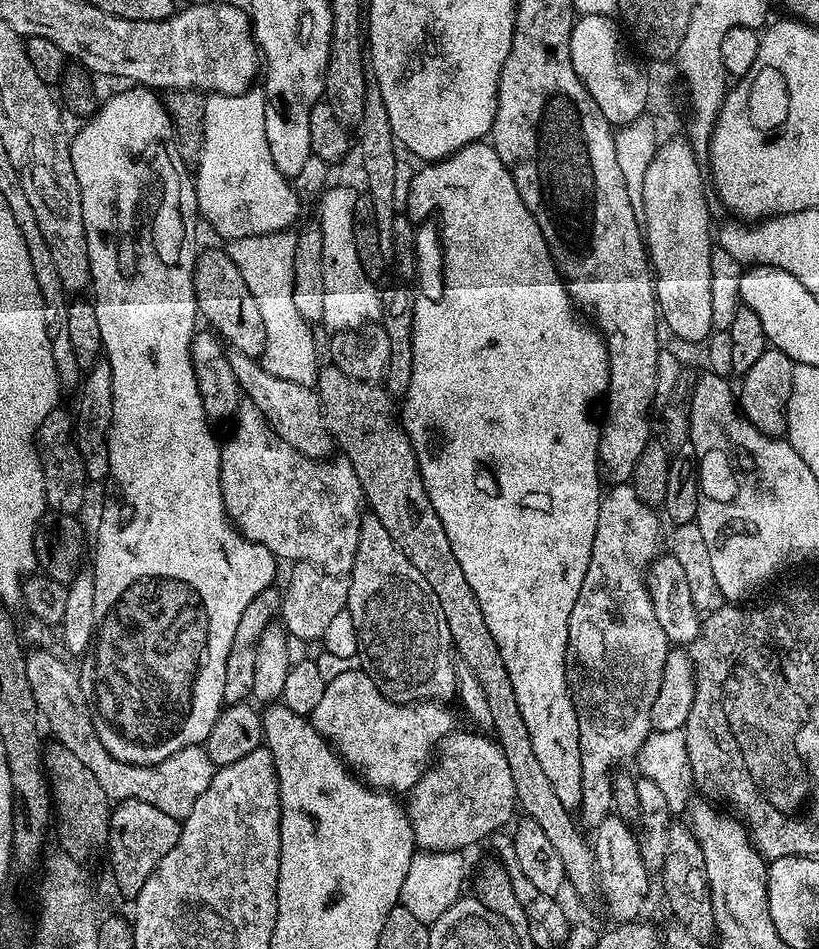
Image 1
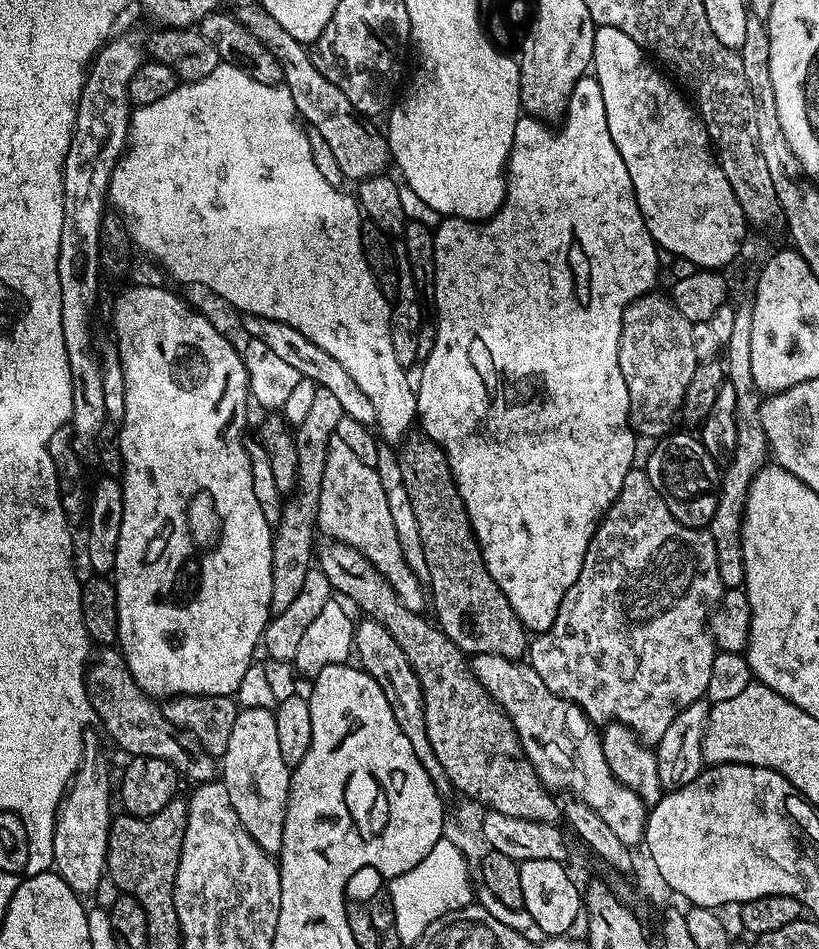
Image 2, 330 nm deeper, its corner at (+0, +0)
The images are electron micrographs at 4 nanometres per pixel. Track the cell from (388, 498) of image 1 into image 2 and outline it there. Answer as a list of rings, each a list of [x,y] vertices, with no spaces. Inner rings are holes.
[[[412,434],[403,441],[398,455],[404,485],[410,494],[410,502],[414,502],[414,518],[418,518],[418,534],[422,534],[422,550],[426,554],[428,567],[426,584],[430,589],[431,607],[432,604],[436,607],[435,623],[465,654],[472,656],[498,654],[502,658],[523,661],[528,654],[529,633],[514,614],[510,602],[506,602],[506,594],[498,590],[498,582],[490,578],[490,570],[486,570],[486,562],[480,553],[466,506],[456,489],[446,454],[429,436]]]

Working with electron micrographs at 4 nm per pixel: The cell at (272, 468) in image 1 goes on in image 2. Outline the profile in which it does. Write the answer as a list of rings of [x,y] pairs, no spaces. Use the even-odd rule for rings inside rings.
[[[336,440],[328,447],[326,474],[322,474],[320,509],[316,518],[319,531],[324,531],[325,537],[342,542],[346,546],[354,546],[354,550],[362,553],[380,571],[394,590],[394,594],[398,594],[398,598],[406,606],[406,610],[414,610],[419,613],[425,611],[425,585],[414,574],[414,570],[410,570],[410,562],[406,562],[406,558],[402,554],[402,546],[398,546],[398,533],[394,531],[394,518],[390,518],[390,509],[386,503],[386,490],[382,490],[382,482],[378,482],[376,469],[373,465],[362,462],[362,458],[358,458],[358,454],[354,454],[354,450],[350,450],[350,446],[346,446],[346,442],[341,440]]]

